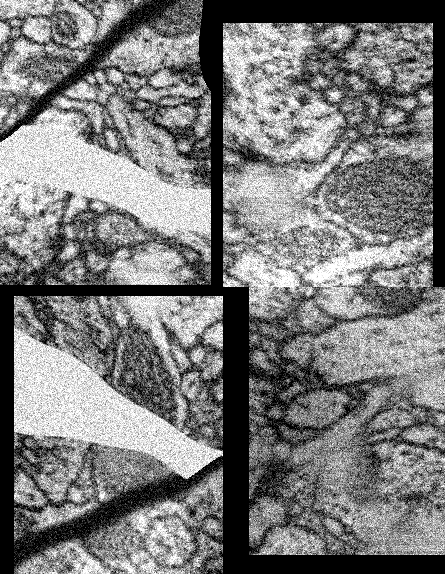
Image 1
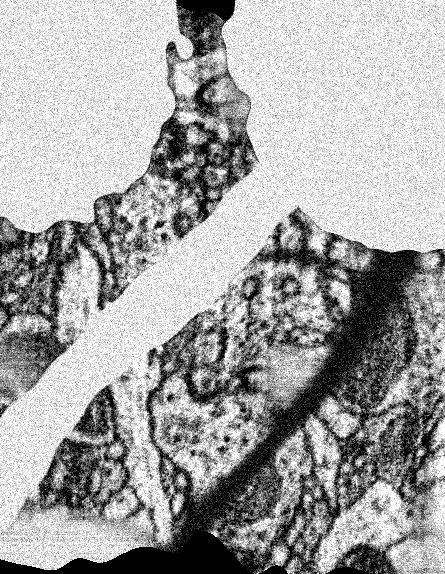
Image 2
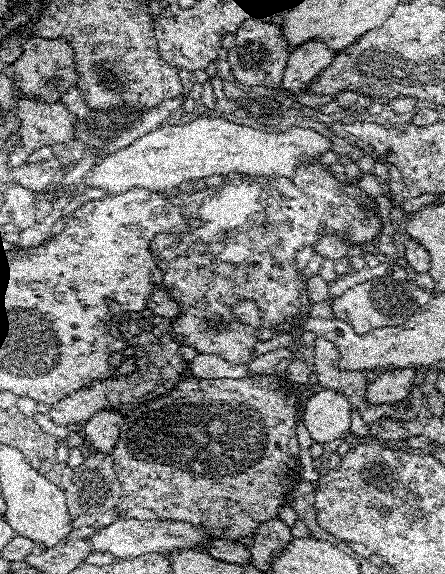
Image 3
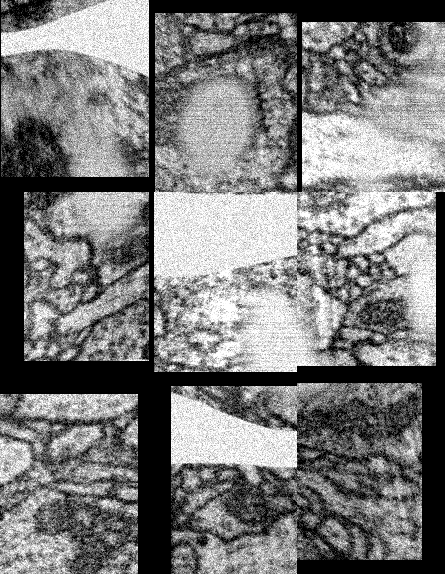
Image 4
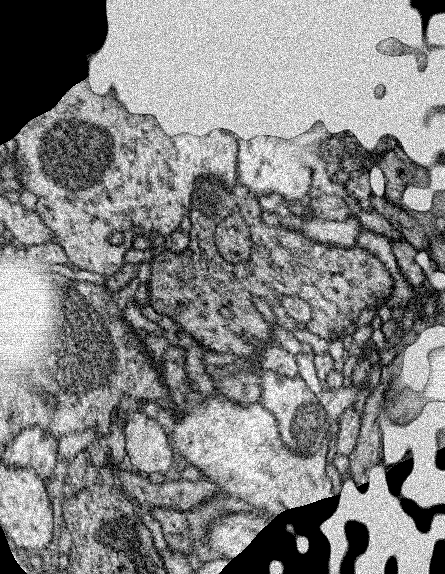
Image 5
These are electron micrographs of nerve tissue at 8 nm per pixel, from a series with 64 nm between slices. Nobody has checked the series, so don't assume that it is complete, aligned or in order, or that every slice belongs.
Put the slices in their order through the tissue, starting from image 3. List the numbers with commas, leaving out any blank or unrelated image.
3, 4, 2, 5, 1

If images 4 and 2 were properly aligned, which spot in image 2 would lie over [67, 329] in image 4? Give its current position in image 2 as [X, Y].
[151, 476]

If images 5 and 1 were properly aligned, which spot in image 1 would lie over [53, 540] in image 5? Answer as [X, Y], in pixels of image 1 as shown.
[332, 538]

